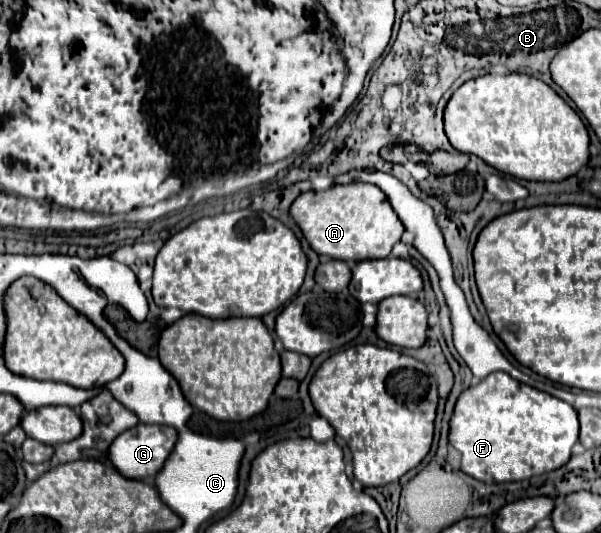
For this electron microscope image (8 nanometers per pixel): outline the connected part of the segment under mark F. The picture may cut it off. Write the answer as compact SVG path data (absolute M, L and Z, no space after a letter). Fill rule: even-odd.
M494 372L486 376L478 386L464 390L456 402L454 416L450 420L450 444L462 454L460 470L482 482L518 482L532 478L534 474L552 472L572 456L572 446L578 442L580 424L576 410L546 392L540 392L528 384L522 384L506 372Z

